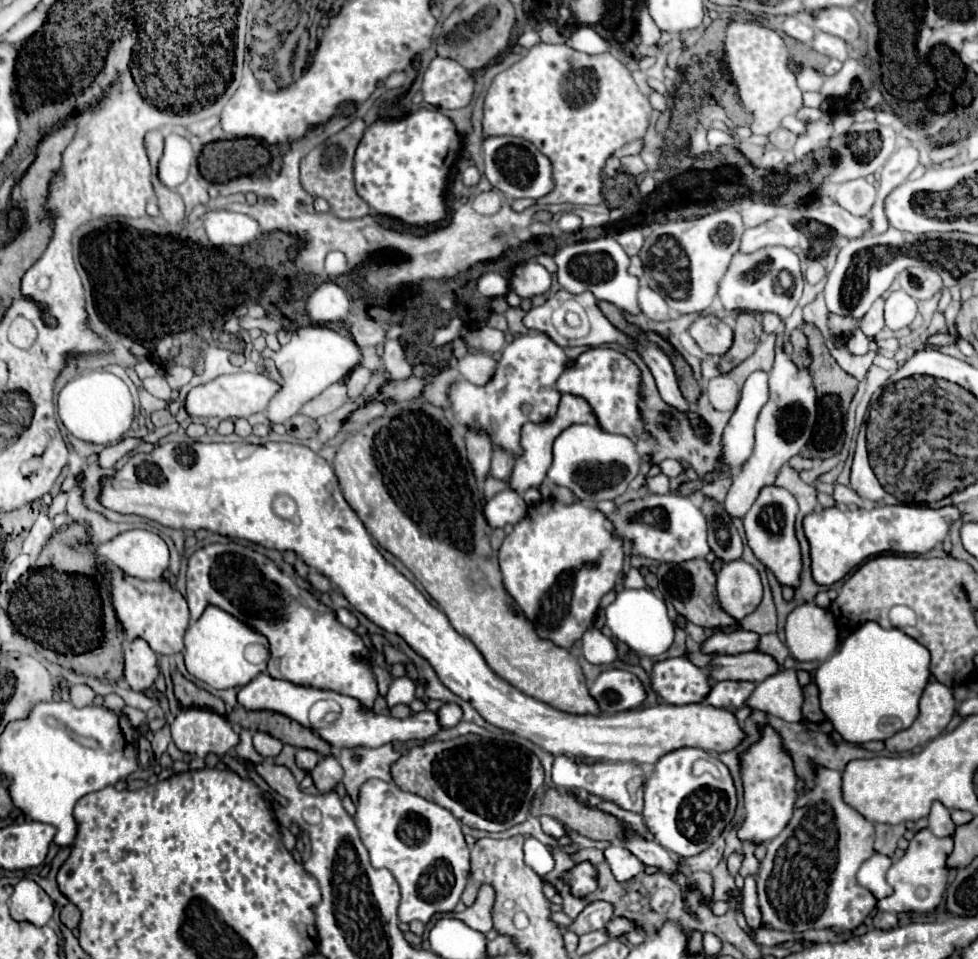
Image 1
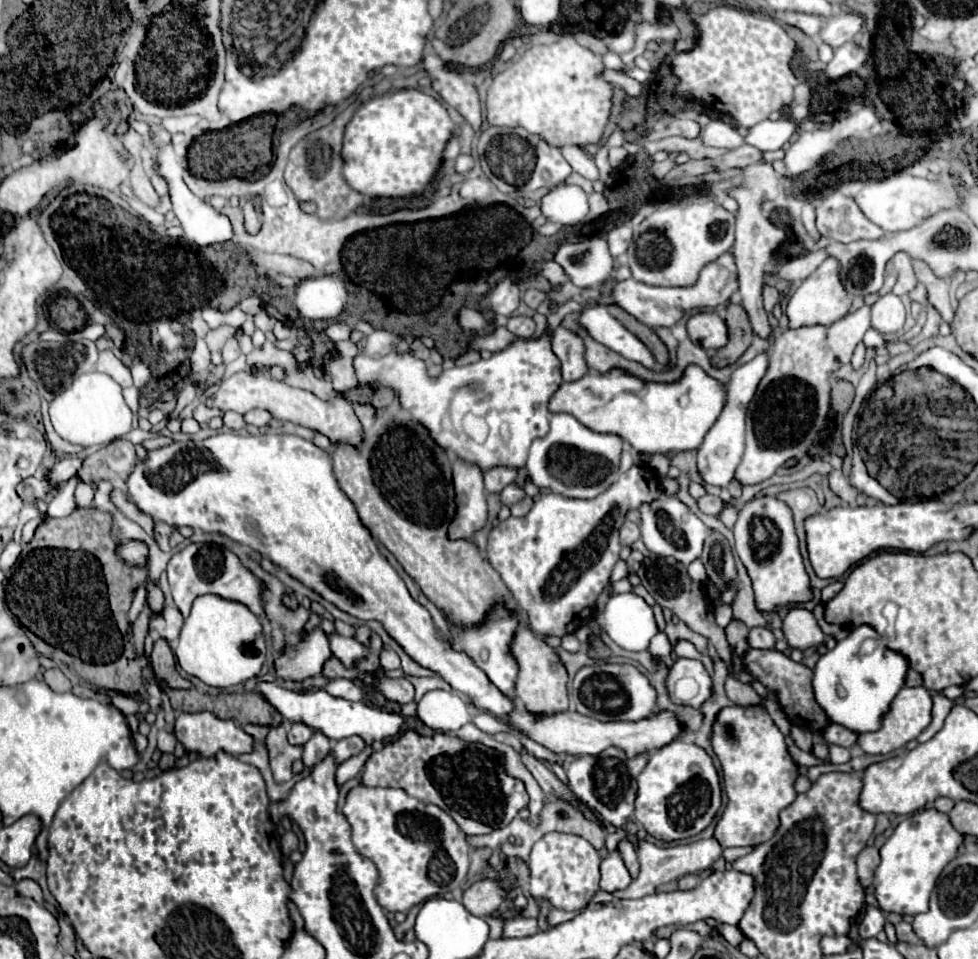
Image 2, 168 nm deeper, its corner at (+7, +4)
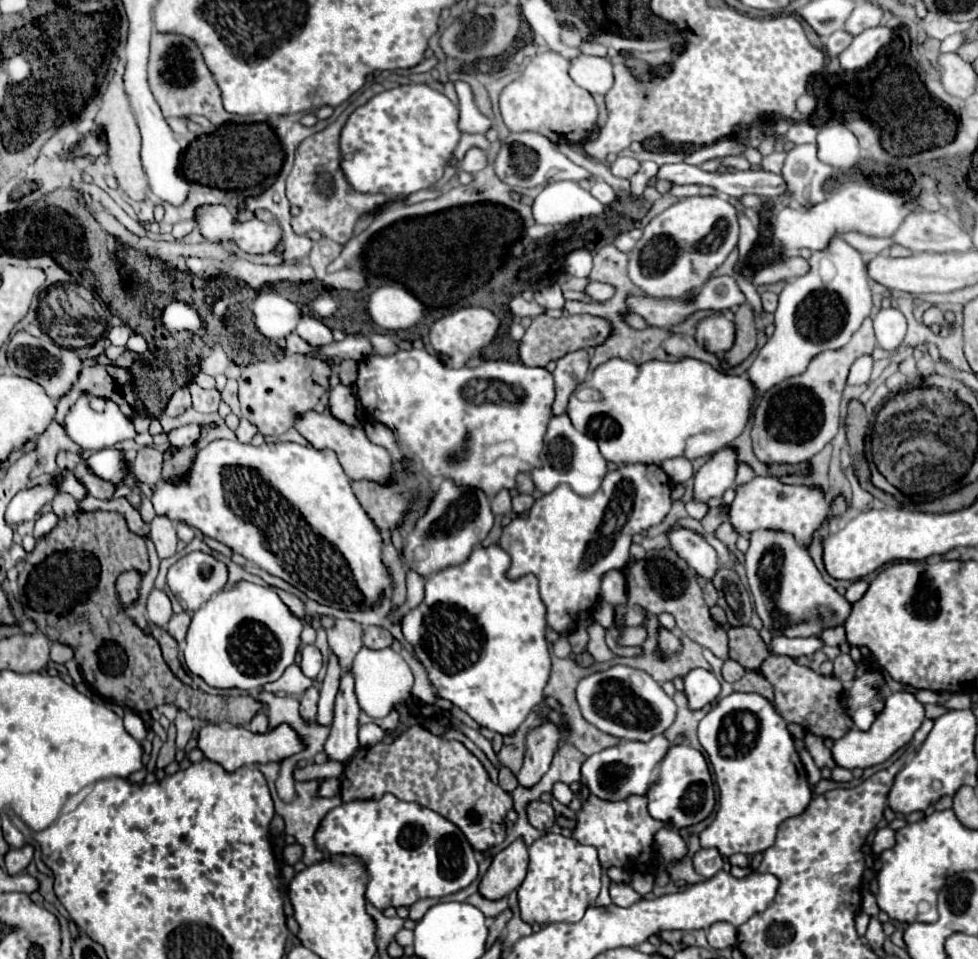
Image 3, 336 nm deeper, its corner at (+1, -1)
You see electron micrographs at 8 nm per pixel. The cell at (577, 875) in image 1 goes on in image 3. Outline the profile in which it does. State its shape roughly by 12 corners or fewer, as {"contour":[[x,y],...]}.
{"contour":[[547,832],[519,888],[527,924],[579,922],[601,890],[593,846]]}

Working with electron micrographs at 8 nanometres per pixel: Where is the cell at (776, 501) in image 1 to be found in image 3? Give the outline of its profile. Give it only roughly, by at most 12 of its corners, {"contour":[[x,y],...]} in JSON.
{"contour":[[749,532],[745,570],[773,636],[817,636],[851,604],[789,532]]}

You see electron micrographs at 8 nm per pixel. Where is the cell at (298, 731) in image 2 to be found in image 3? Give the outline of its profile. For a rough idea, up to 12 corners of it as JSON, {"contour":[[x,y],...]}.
{"contour":[[317,686],[301,696],[301,718],[307,724],[317,720]]}

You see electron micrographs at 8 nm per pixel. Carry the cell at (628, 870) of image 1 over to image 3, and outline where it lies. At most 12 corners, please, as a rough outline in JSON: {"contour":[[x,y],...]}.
{"contour":[[611,882],[613,904],[629,906],[641,898],[627,882]]}

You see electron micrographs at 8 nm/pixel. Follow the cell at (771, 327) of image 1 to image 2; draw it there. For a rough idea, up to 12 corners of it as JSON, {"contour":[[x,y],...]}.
{"contour":[[763,287],[763,305],[771,313],[779,303],[779,289]]}

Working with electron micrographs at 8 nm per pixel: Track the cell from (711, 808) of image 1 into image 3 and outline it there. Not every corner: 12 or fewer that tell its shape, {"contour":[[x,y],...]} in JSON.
{"contour":[[671,746],[647,790],[649,814],[683,830],[715,810],[705,756]]}

